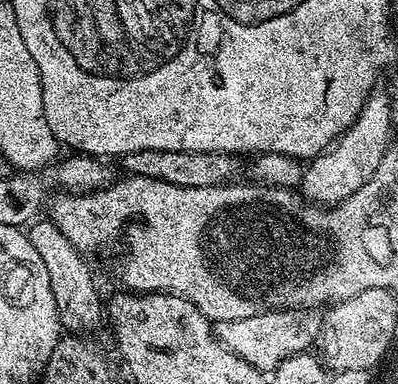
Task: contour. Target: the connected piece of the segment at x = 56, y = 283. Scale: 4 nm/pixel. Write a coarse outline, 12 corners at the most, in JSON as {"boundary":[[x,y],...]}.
{"boundary":[[49,218],[26,229],[45,262],[60,329],[105,316],[95,276]]}

